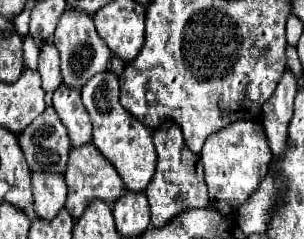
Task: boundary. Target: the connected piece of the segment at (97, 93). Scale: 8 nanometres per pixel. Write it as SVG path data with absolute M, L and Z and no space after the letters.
M102 71L94 75L82 87L82 103L92 119L92 143L100 153L114 165L118 175L122 177L128 191L144 191L152 181L156 169L156 151L152 143L152 133L136 121L118 101L118 77L112 71Z

